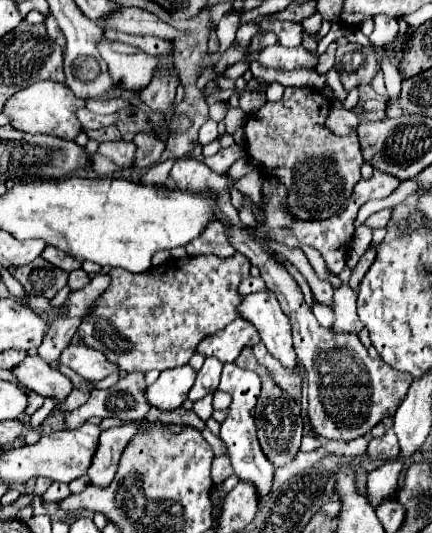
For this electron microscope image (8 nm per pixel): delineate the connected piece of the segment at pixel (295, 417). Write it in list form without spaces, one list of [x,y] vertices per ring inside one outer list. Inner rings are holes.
[[[243,349],[241,355],[239,355],[239,359],[237,359],[235,363],[239,363],[239,367],[245,367],[245,369],[251,367],[251,369],[261,377],[261,381],[263,381],[261,395],[259,395],[259,403],[257,403],[257,413],[255,413],[255,421],[257,421],[257,437],[259,437],[259,443],[261,443],[265,455],[269,457],[269,461],[275,463],[275,465],[279,467],[279,465],[285,465],[287,461],[291,461],[291,459],[293,459],[291,455],[295,455],[295,453],[299,451],[301,437],[303,437],[301,405],[299,405],[293,397],[289,397],[285,391],[281,391],[281,389],[273,383],[271,375],[269,375],[269,371],[267,371],[265,367],[253,365],[253,363],[251,363],[253,359],[247,357],[249,353],[251,353],[251,351],[245,351],[245,349]],[[245,359],[249,359],[249,361],[245,361]]]

